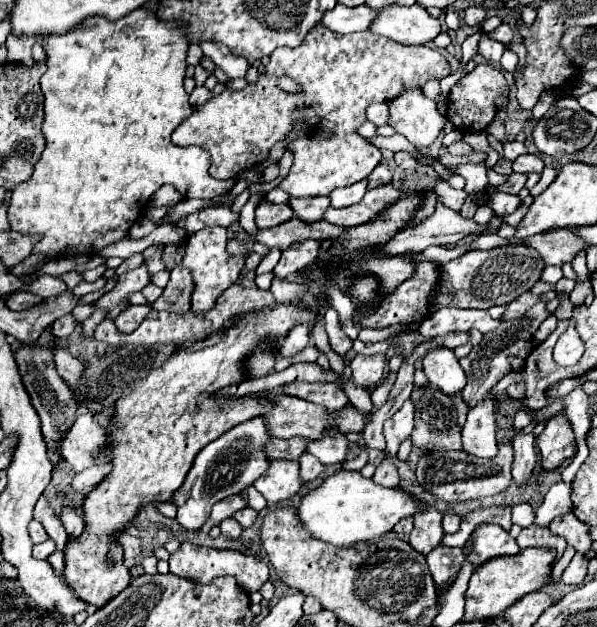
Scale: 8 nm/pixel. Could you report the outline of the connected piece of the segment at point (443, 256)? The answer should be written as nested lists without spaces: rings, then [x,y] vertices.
[[[456,245],[456,247],[450,247],[450,249],[446,249],[446,247],[428,247],[426,251],[422,251],[422,253],[418,255],[418,259],[420,259],[420,261],[448,263],[448,261],[452,261],[452,259],[456,259],[456,257],[460,257],[460,255],[464,255],[466,251],[468,251],[466,245]]]

